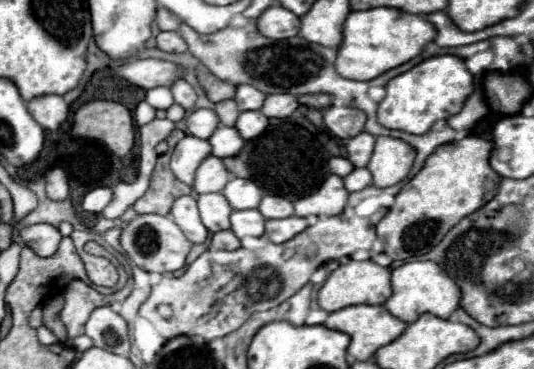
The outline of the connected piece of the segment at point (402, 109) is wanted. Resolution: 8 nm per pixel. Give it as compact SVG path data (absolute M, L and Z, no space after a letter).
M433 56L417 64L405 74L395 76L387 84L387 96L381 100L377 118L385 128L405 130L409 134L425 134L441 118L461 112L465 100L473 94L473 74L459 56Z

